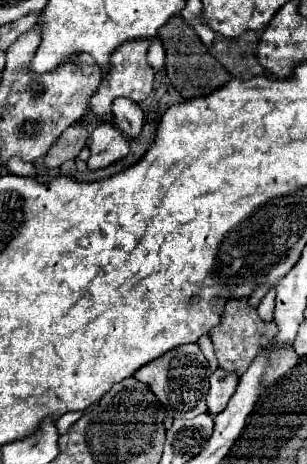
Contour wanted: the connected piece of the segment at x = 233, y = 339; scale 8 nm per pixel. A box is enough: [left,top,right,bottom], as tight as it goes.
[210,297,276,377]

